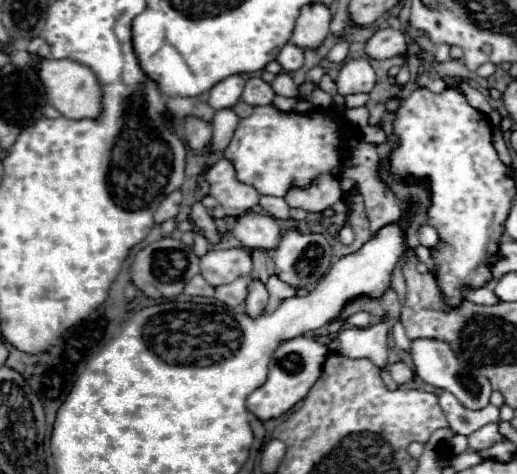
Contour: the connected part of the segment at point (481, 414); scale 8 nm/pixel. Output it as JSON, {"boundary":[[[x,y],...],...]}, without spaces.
{"boundary":[[[443,391],[439,395],[439,405],[443,409],[443,413],[447,415],[449,427],[453,433],[463,433],[463,435],[471,435],[473,431],[489,425],[489,423],[497,423],[499,421],[499,409],[495,405],[487,405],[485,409],[465,409],[457,397],[453,397],[453,393]]]}

